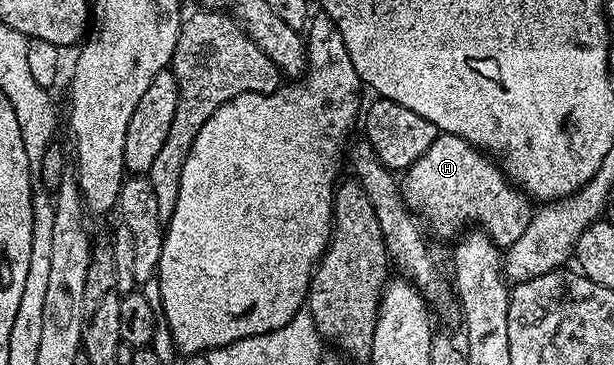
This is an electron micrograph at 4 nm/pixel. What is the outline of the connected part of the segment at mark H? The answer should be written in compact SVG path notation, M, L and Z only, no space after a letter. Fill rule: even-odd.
M449 132L437 134L434 142L430 142L430 150L406 169L402 191L408 208L421 221L428 220L434 235L451 241L469 226L475 226L491 236L501 250L526 234L534 211L533 201L505 176L497 161Z

